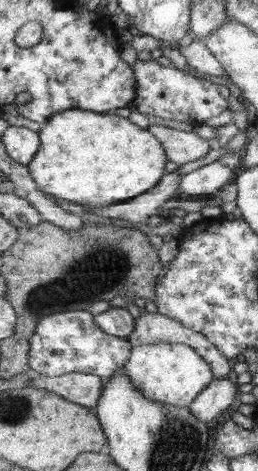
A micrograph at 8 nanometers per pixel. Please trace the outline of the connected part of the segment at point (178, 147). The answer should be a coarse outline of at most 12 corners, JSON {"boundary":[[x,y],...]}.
{"boundary":[[157,124],[147,129],[159,138],[179,166],[205,158],[216,147],[194,130]]}

